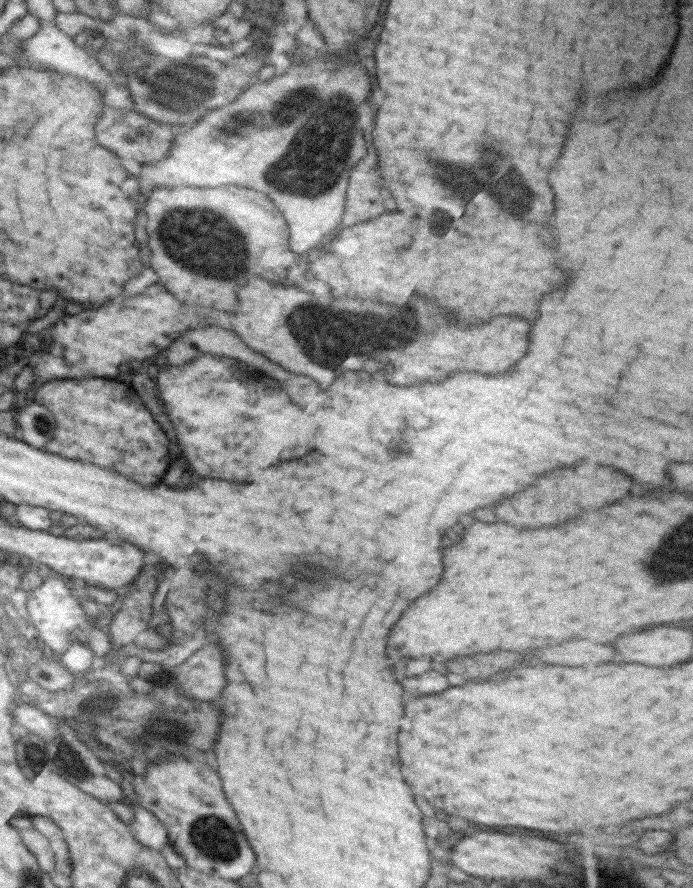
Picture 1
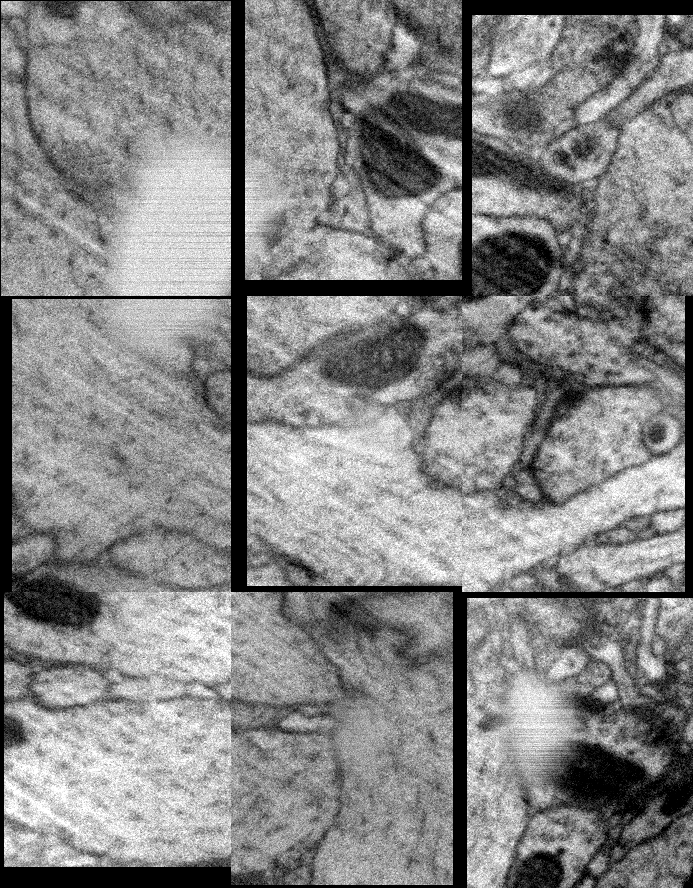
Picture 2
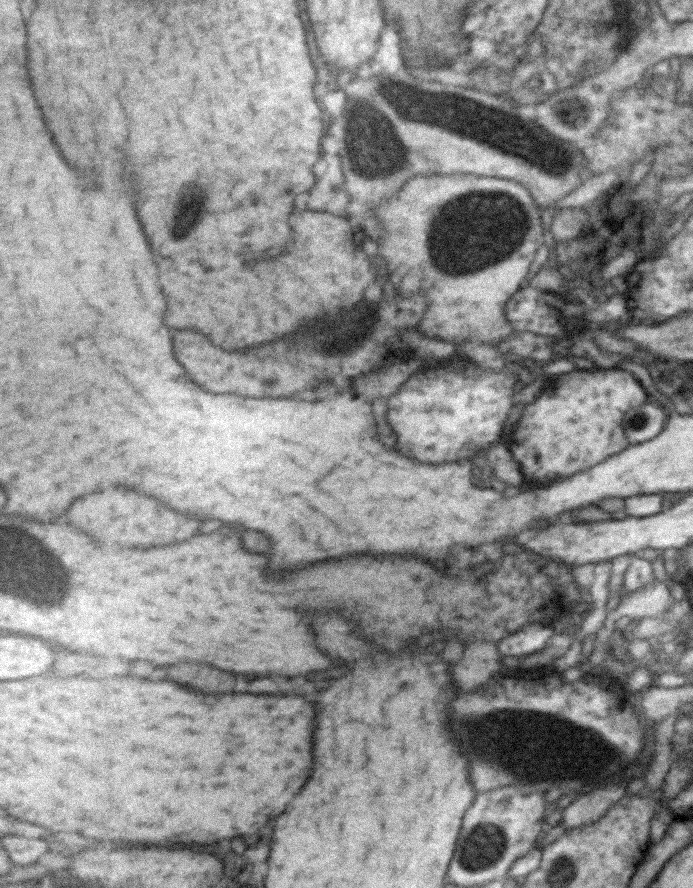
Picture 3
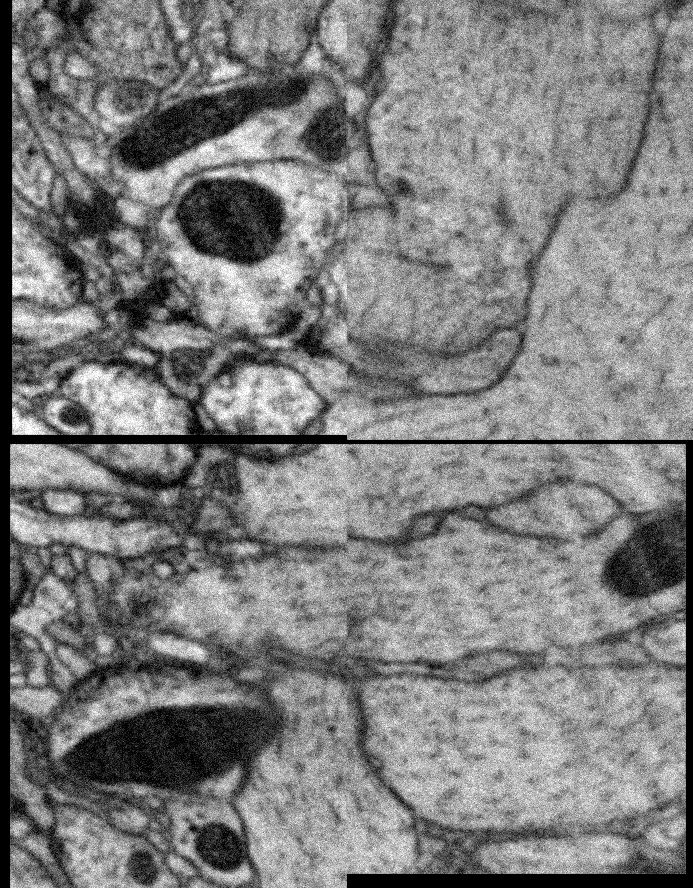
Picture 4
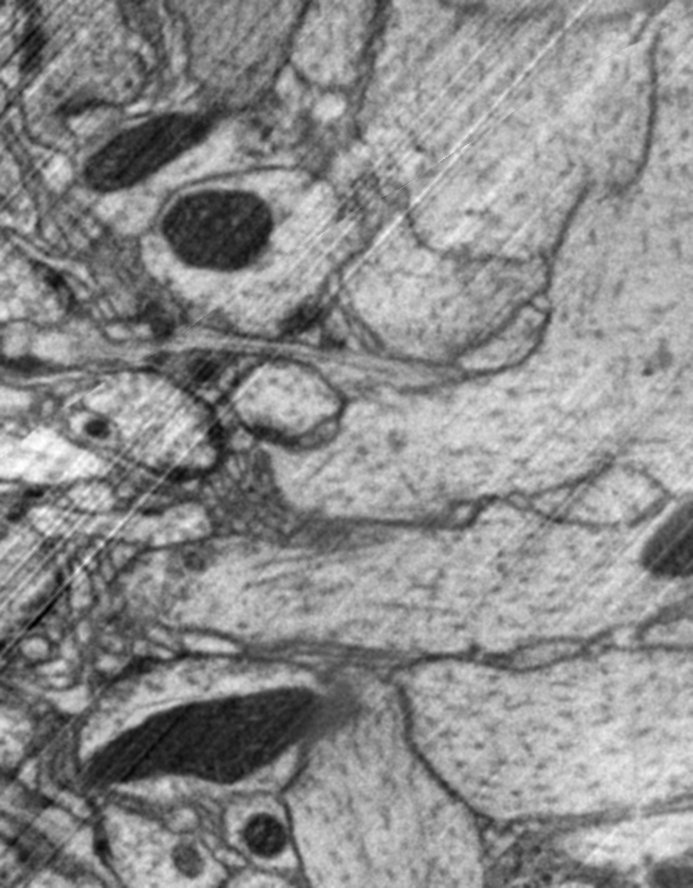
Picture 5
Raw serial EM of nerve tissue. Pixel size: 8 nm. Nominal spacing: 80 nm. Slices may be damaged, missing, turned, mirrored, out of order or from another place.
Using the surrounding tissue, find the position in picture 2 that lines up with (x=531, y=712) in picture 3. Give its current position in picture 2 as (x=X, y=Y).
(x=576, y=739)

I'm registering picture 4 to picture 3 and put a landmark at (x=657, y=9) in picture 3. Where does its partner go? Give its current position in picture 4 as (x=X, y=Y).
(x=47, y=0)

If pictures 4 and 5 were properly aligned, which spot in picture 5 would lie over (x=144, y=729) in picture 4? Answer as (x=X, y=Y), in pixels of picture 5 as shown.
(x=182, y=722)

